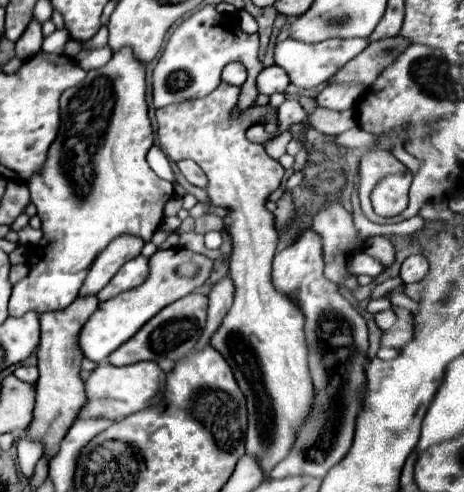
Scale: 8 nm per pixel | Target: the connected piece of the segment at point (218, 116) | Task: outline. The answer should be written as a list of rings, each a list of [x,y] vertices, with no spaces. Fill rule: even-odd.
[[[222,82],[214,92],[210,92],[204,98],[194,98],[188,102],[178,102],[172,106],[164,106],[156,110],[158,120],[158,142],[160,150],[172,160],[194,160],[208,176],[208,196],[214,206],[226,208],[230,214],[224,218],[226,230],[232,236],[234,248],[230,254],[230,278],[234,282],[234,304],[224,318],[224,324],[212,336],[210,346],[216,348],[226,362],[230,364],[234,378],[244,392],[248,400],[248,432],[246,432],[246,452],[252,452],[260,460],[260,466],[270,472],[280,460],[284,460],[284,454],[292,446],[292,440],[296,440],[296,428],[300,426],[300,420],[308,412],[308,404],[312,404],[312,380],[308,372],[308,354],[304,348],[304,314],[292,300],[286,296],[280,296],[274,290],[272,278],[270,278],[270,266],[274,258],[274,250],[278,244],[278,232],[274,230],[274,216],[266,210],[266,200],[270,192],[274,192],[284,176],[284,168],[280,162],[272,160],[262,144],[254,144],[246,138],[246,130],[265,120],[265,125],[277,125],[278,112],[270,106],[250,106],[246,110],[240,110],[238,114],[232,114],[232,110],[238,106],[240,86],[232,86]]]

